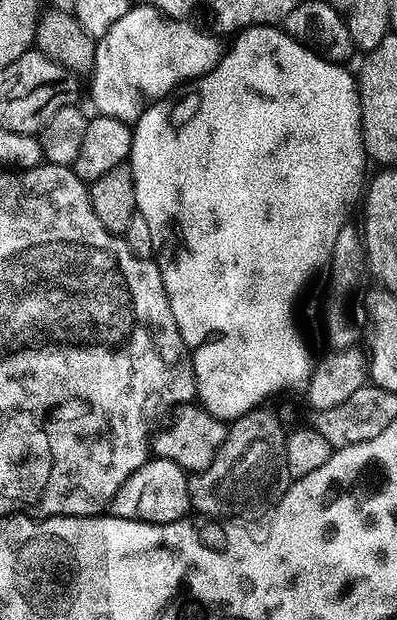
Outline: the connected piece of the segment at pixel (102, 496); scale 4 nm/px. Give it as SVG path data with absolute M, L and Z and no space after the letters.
M68 397L68 399L48 407L46 411L42 411L40 421L36 421L38 443L46 443L48 469L44 473L46 477L40 485L40 491L34 495L36 499L22 503L22 513L31 517L49 517L51 515L96 515L96 509L105 512L110 505L108 497L112 497L112 493L116 493L120 489L120 481L124 481L124 477L128 477L128 473L131 473L131 471L126 471L120 475L120 473L112 471L112 463L116 459L112 427L108 427L104 423L104 421L108 421L104 417L104 411L96 411L96 405L88 405L88 401L90 399L78 399L78 397L70 399Z

